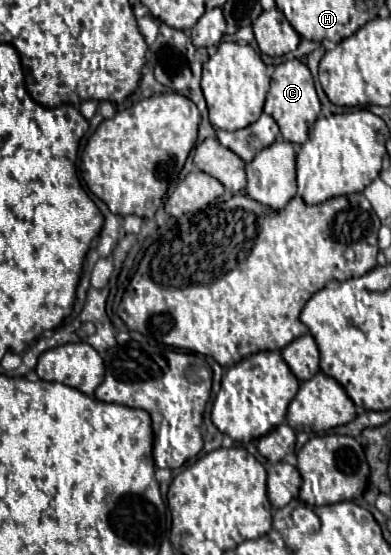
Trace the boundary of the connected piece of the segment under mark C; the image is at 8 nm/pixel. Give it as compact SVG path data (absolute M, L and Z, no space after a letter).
M287 60L275 66L275 72L271 76L271 90L265 100L265 114L269 114L277 122L281 136L287 142L303 144L309 138L309 128L317 120L319 112L321 112L321 102L317 98L309 68L301 60Z

